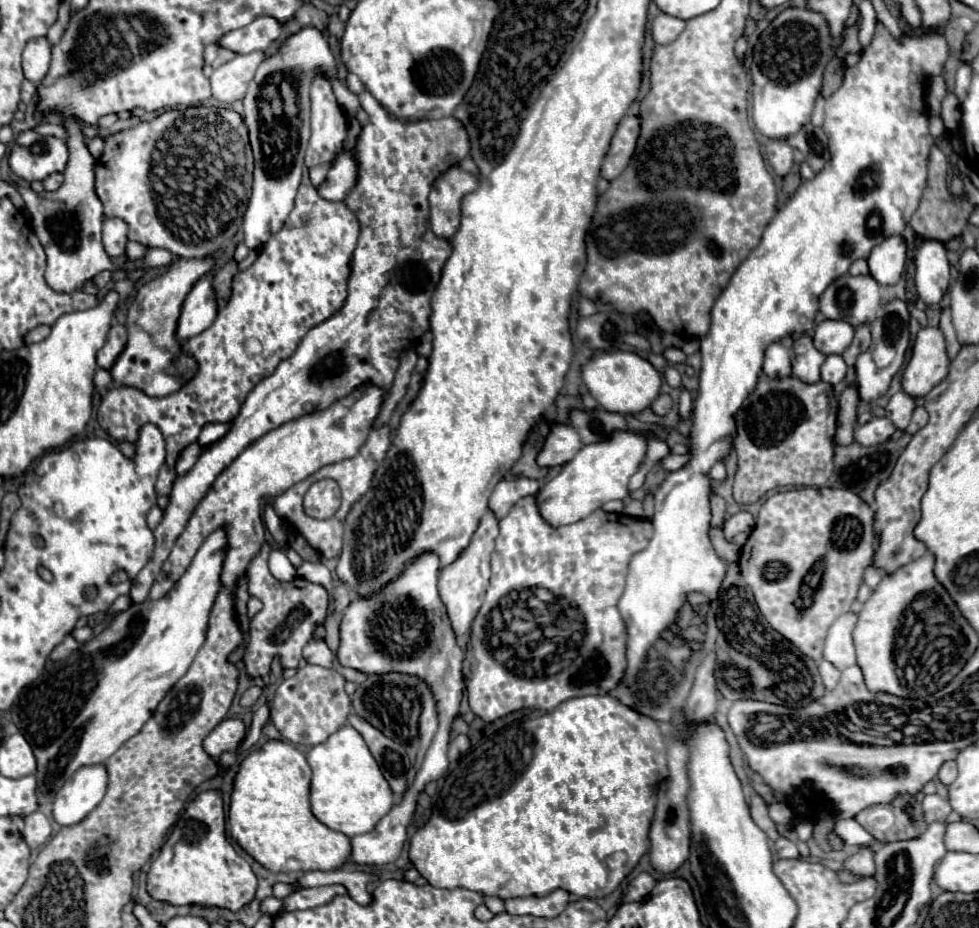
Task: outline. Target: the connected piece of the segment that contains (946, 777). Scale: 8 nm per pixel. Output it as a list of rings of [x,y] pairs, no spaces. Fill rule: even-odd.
[[[945,761],[941,765],[941,769],[939,769],[939,781],[945,783],[945,785],[949,785],[949,783],[955,781],[955,777],[957,777],[957,765],[955,765],[955,761]]]

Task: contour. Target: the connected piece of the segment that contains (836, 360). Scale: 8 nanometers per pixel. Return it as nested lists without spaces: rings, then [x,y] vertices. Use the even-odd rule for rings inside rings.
[[[829,355],[821,365],[821,379],[831,385],[841,383],[845,379],[845,373],[847,373],[847,365],[841,355]]]

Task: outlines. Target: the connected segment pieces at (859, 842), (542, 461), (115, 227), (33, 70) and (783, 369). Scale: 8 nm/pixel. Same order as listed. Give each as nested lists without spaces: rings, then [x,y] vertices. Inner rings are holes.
[[[843,819],[837,823],[837,835],[847,843],[847,845],[857,845],[857,847],[869,847],[875,843],[875,839],[855,821],[855,819]]]
[[[553,425],[551,433],[537,457],[539,467],[557,467],[571,461],[581,449],[579,433],[569,425]]]
[[[113,217],[103,221],[103,247],[109,257],[119,257],[125,253],[127,243],[127,225],[125,221]]]
[[[45,37],[31,39],[23,49],[25,79],[39,85],[45,73],[49,71],[49,61],[51,61],[51,43]]]
[[[773,343],[767,347],[763,373],[767,377],[789,377],[791,375],[791,357],[785,345]]]

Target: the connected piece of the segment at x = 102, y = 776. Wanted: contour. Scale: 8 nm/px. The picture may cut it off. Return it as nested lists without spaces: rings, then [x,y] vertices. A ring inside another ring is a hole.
[[[83,765],[67,779],[53,801],[53,817],[59,825],[75,825],[85,819],[107,791],[107,769],[101,765]]]

